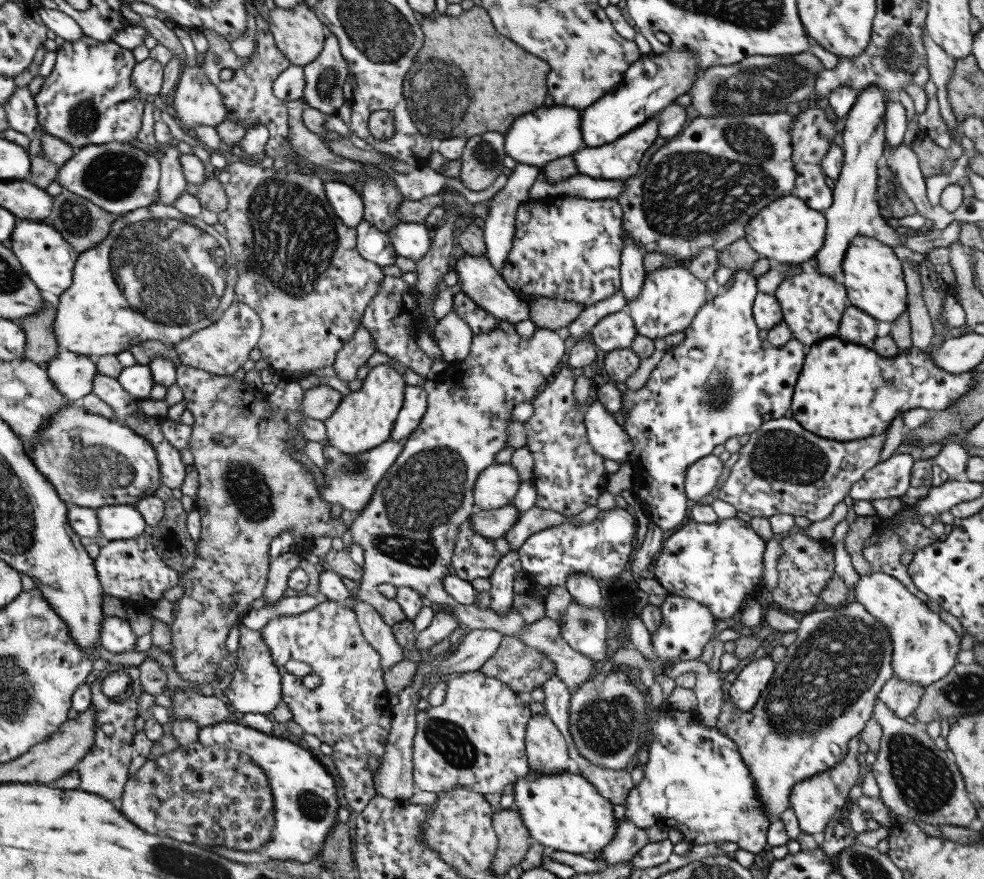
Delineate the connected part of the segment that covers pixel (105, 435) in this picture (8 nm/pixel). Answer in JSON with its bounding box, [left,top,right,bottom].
[23,401,161,509]

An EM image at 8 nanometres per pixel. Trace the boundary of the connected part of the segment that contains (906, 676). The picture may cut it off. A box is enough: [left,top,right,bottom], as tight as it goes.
[850,571,961,687]

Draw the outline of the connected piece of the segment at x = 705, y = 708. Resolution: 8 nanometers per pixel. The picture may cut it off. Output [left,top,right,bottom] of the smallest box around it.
[665,660,726,728]

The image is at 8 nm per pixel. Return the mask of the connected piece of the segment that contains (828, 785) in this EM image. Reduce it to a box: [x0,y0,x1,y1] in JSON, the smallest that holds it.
[788,734,863,834]

